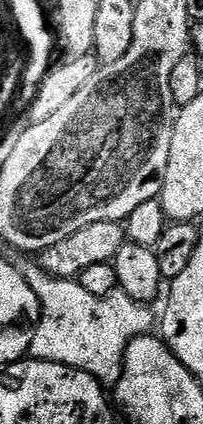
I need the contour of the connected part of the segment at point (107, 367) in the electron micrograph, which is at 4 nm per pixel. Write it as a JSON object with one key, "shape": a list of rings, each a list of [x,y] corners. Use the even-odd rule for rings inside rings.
{"shape":[[[21,261],[19,268],[40,301],[40,323],[28,354],[42,362],[66,364],[94,376],[105,387],[115,387],[124,371],[126,348],[134,339],[147,335],[151,326],[153,329],[153,307],[126,296],[119,288],[106,296],[90,296],[79,281],[55,278],[40,267],[39,261],[28,261],[32,262]]]}

